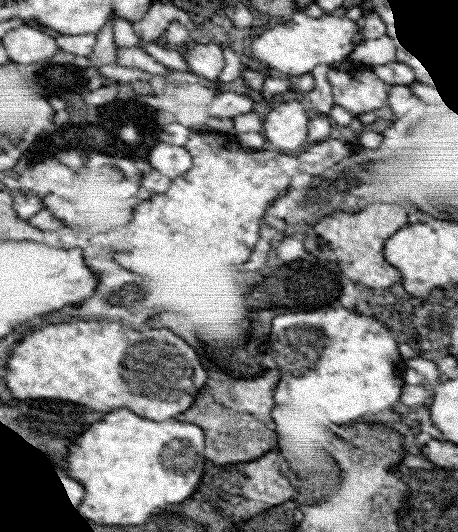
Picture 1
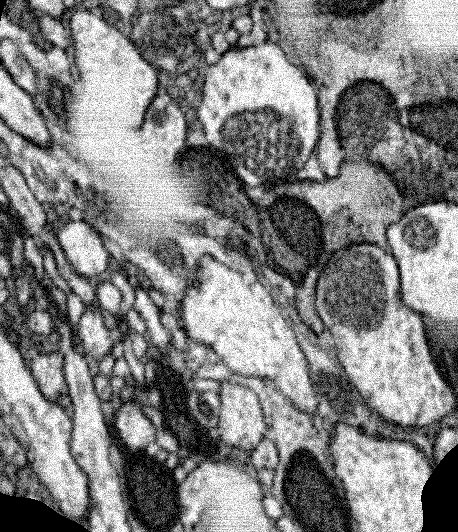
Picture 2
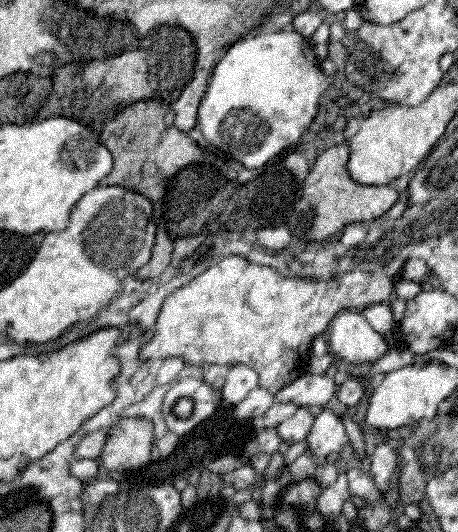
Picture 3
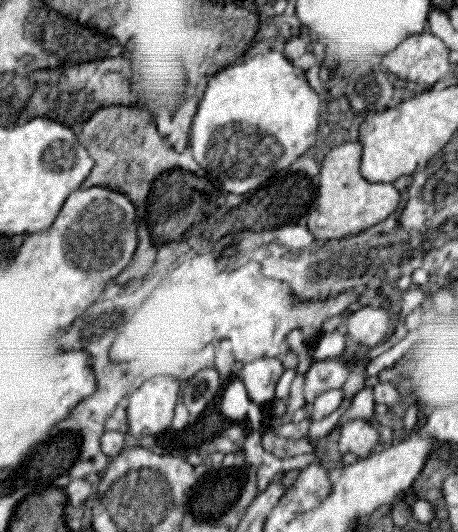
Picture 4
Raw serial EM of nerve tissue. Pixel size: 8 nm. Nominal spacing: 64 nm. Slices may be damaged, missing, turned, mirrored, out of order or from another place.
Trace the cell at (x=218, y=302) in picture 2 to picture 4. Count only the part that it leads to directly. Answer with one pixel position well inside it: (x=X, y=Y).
(x=240, y=316)

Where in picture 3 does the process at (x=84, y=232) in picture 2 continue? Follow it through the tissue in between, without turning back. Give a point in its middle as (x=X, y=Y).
(x=351, y=339)

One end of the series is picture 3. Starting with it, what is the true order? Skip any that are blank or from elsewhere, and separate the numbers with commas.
3, 1, 4, 2

